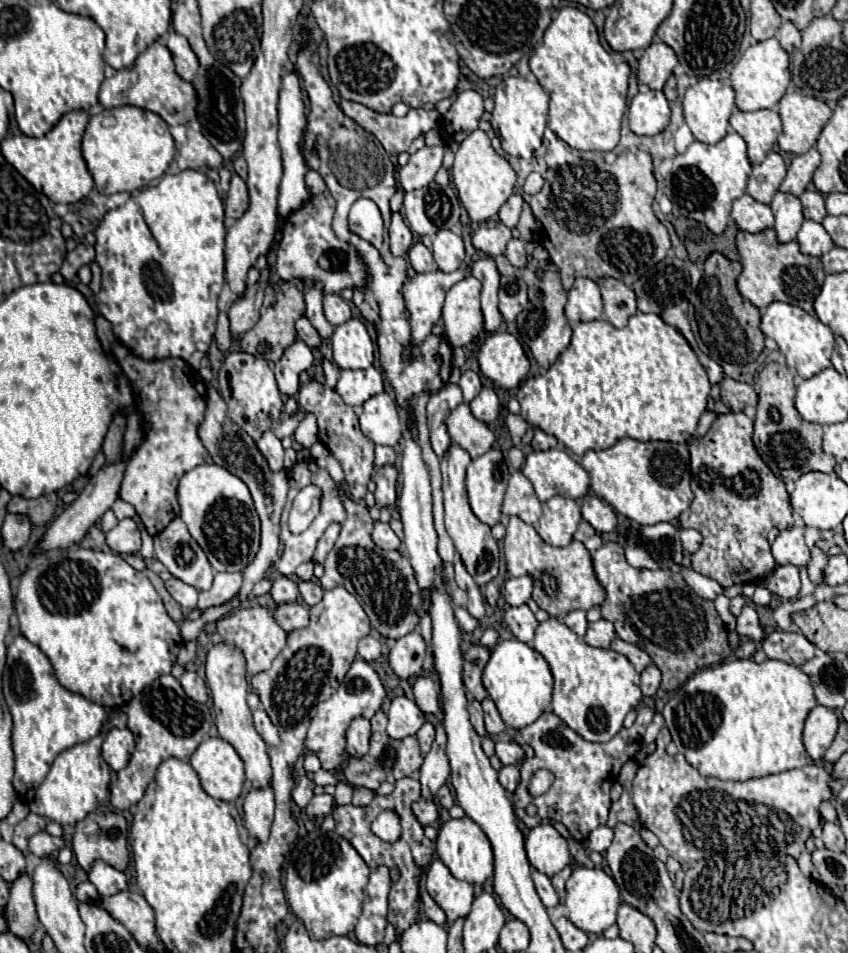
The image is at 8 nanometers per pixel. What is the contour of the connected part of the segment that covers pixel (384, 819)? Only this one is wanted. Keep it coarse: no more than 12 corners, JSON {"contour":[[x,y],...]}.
{"contour":[[384,811],[372,823],[372,831],[384,841],[400,839],[400,819]]}

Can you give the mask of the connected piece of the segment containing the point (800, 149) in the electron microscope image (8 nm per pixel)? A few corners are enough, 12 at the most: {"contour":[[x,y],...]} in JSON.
{"contour":[[786,93],[778,145],[802,155],[832,115],[824,101]]}

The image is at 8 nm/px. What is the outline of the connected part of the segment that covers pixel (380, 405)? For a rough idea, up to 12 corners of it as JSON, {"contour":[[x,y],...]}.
{"contour":[[388,393],[370,397],[360,429],[376,445],[398,445],[402,423]]}

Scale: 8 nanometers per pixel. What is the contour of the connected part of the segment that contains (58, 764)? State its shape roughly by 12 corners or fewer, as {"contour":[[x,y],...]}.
{"contour":[[104,735],[62,751],[29,804],[62,827],[108,795]]}

